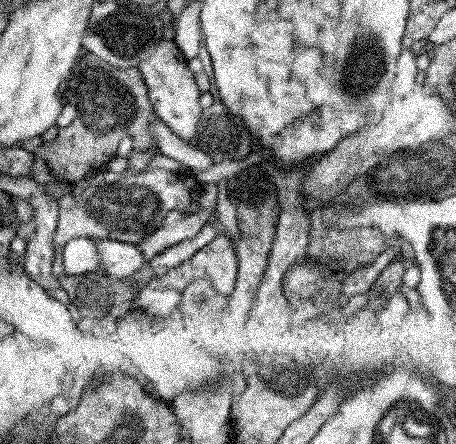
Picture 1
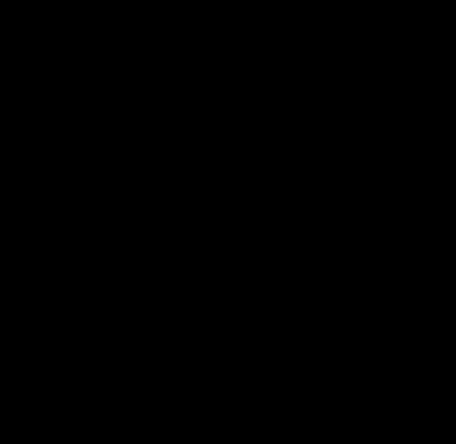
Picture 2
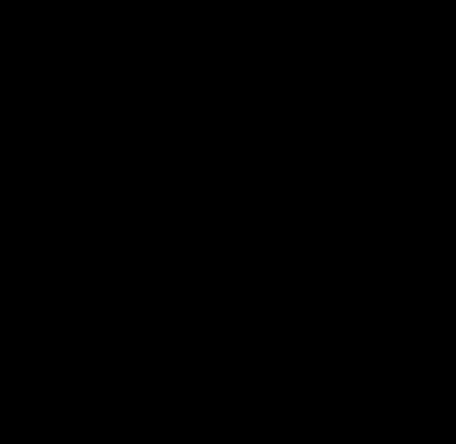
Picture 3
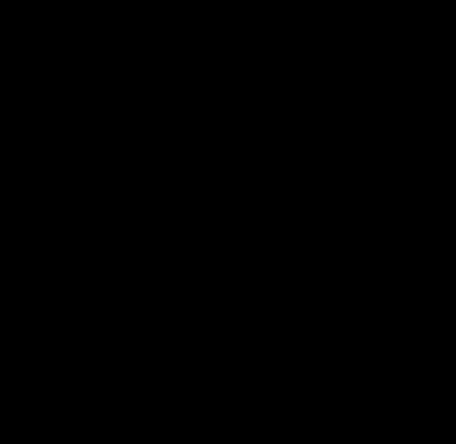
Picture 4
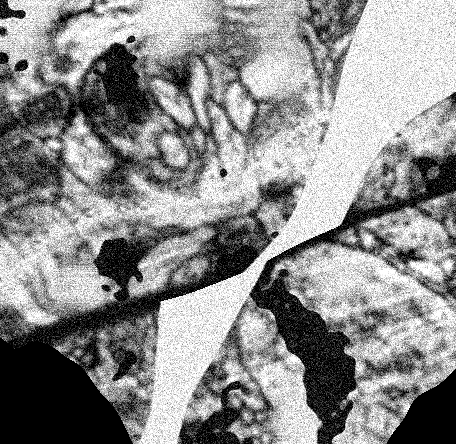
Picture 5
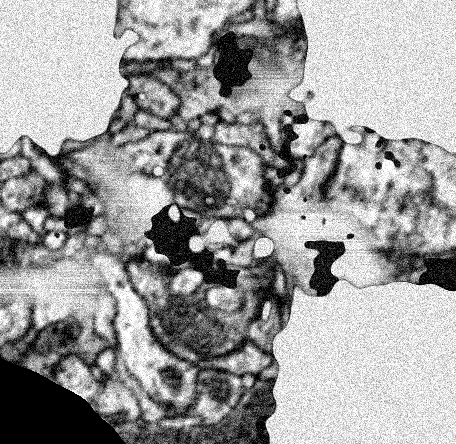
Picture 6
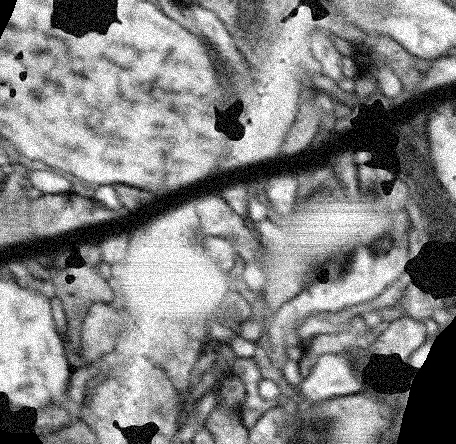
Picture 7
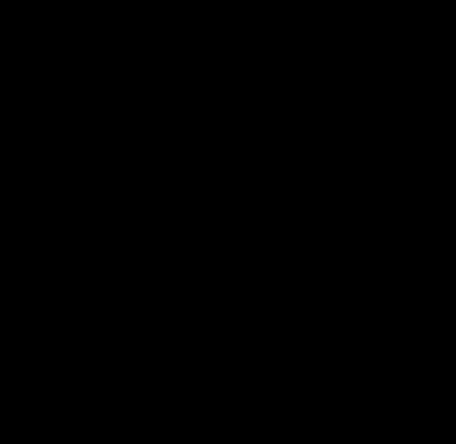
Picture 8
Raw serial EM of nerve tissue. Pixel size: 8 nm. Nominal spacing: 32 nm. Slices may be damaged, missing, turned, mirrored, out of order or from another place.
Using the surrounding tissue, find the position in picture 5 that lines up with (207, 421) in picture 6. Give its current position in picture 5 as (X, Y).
(12, 95)

